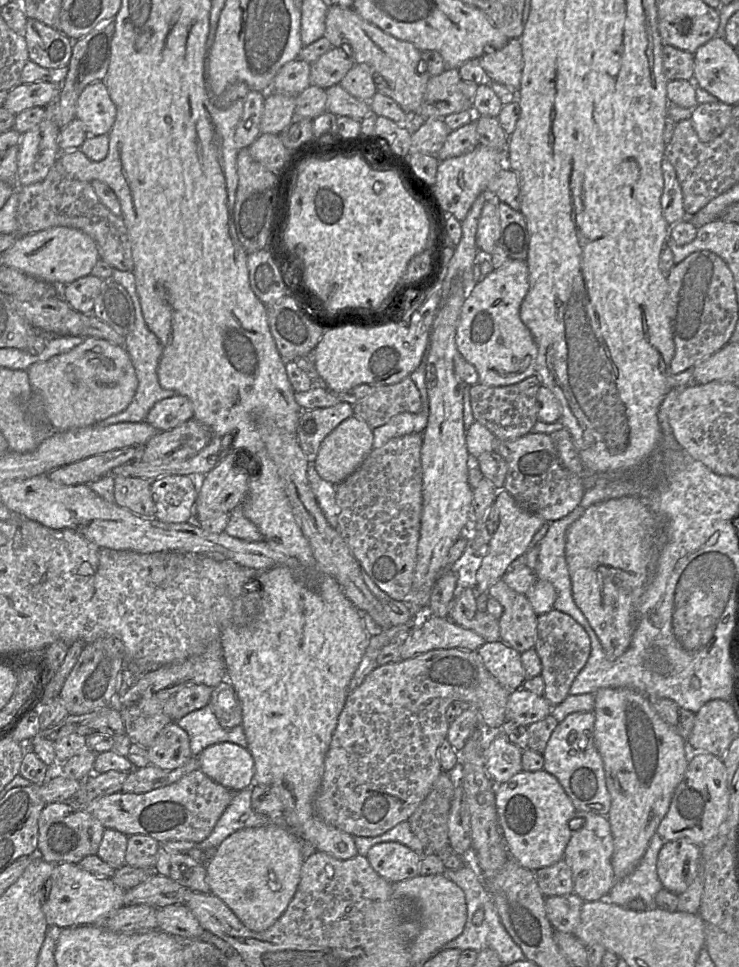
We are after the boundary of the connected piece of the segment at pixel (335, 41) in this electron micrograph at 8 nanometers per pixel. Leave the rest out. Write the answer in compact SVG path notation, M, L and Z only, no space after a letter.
M338 5L328 8L324 37L333 47L346 49L355 64L367 64L370 67L379 93L392 98L408 115L417 112L423 100L427 81L431 76L428 73L417 72L421 51L413 44L385 33L362 19L352 8Z

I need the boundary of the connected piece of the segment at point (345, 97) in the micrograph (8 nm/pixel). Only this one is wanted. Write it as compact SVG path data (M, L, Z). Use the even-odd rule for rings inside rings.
M339 84L325 89L327 95L326 111L335 116L346 116L361 121L371 114L369 101L359 100Z

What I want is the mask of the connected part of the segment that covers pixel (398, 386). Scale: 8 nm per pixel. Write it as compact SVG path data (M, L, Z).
M407 376L390 385L371 385L370 393L353 404L353 415L364 420L372 429L384 425L391 417L401 412L417 413L422 407L421 396L415 383Z

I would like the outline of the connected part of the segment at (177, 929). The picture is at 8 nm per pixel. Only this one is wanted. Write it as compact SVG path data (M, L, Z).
M184 904L157 908L157 928L177 938L198 939L205 930Z

